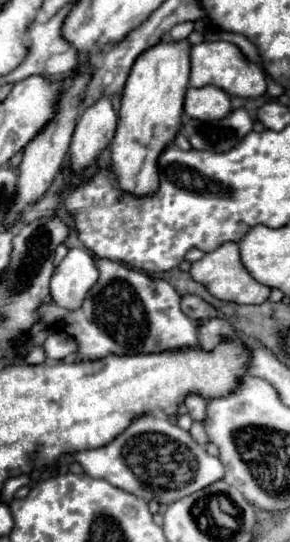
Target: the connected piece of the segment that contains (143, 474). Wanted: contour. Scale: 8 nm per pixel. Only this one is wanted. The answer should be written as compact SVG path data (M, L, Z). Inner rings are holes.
M144 413L108 445L76 451L72 457L90 477L106 479L128 493L158 503L172 503L224 477L224 465L220 459L210 457L202 445L192 441L188 431L170 423L162 413Z

